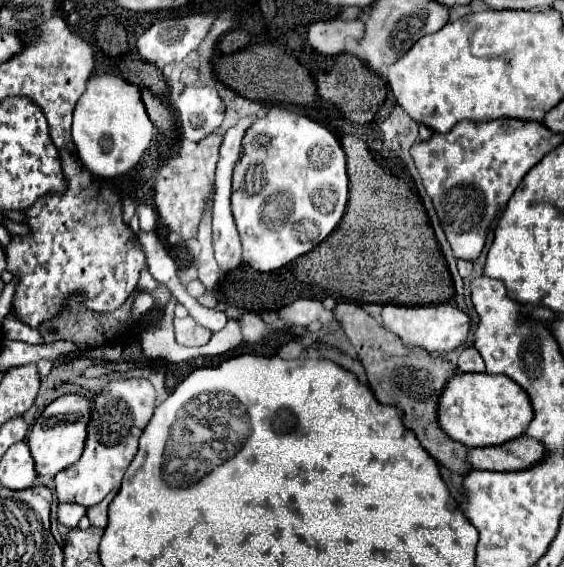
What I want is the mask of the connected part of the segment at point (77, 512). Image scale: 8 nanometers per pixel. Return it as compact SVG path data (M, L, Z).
M66 502L58 506L58 520L68 526L68 528L76 528L80 518L86 514L86 508L82 504L74 504L74 502Z

